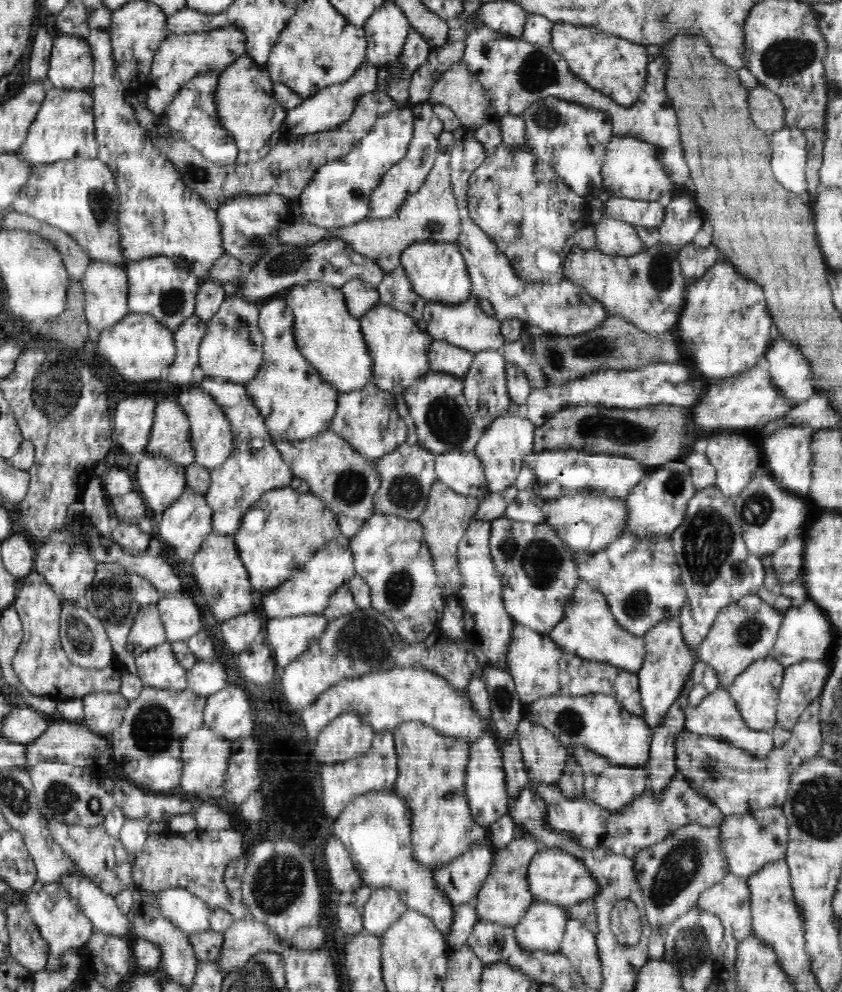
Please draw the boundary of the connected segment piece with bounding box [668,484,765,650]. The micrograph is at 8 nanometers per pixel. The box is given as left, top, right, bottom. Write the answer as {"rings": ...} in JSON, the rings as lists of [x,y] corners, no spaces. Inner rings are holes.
{"rings":[[[716,484],[695,492],[687,504],[682,524],[668,537],[682,571],[687,595],[681,606],[679,624],[687,646],[696,650],[722,608],[763,587],[765,569],[750,570],[744,567],[748,549],[743,543],[743,530],[735,512],[734,499],[724,496]]]}

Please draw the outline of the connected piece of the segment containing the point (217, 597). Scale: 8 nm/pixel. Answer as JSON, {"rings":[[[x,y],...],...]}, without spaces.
{"rings":[[[215,531],[210,532],[203,540],[201,548],[198,549],[192,568],[194,578],[206,597],[206,611],[211,619],[220,623],[254,610],[258,596],[250,583],[250,575],[243,566],[238,549],[235,548],[233,535],[219,535]]]}

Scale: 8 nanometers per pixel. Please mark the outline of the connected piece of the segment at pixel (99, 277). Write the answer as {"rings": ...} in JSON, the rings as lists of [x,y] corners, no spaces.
{"rings":[[[91,260],[81,284],[85,292],[85,315],[88,324],[97,331],[111,329],[122,320],[130,309],[128,306],[127,274],[123,266]]]}

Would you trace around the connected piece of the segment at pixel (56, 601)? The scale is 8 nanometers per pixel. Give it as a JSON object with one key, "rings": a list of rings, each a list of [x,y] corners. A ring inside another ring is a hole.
{"rings":[[[34,571],[20,586],[20,592],[13,602],[20,623],[23,627],[22,642],[12,656],[12,669],[19,678],[19,685],[34,696],[46,696],[54,702],[64,702],[69,699],[84,698],[89,693],[106,692],[120,693],[122,680],[129,673],[123,665],[116,667],[90,668],[74,664],[61,645],[60,629],[60,600],[47,584],[46,578]]]}

